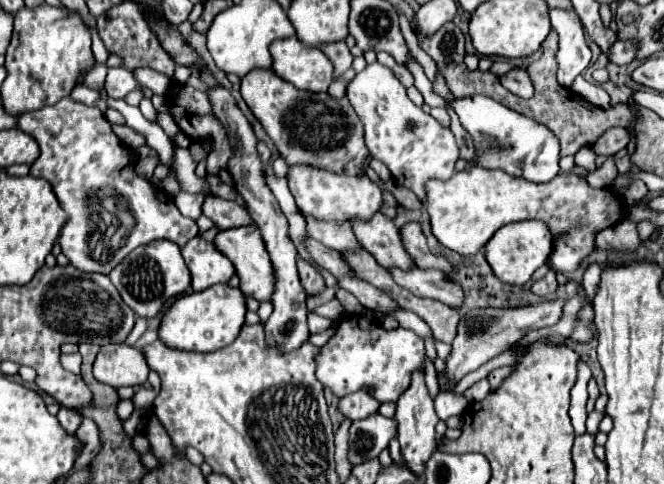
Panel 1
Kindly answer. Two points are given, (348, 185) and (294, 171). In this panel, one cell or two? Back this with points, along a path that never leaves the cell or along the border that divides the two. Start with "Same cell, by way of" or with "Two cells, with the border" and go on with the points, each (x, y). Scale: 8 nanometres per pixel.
Same cell, by way of (310, 193)

